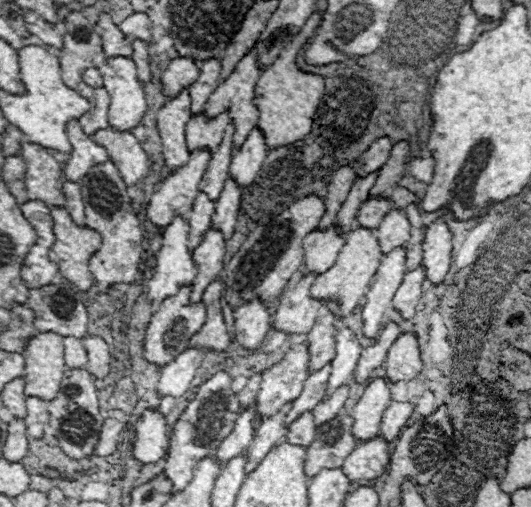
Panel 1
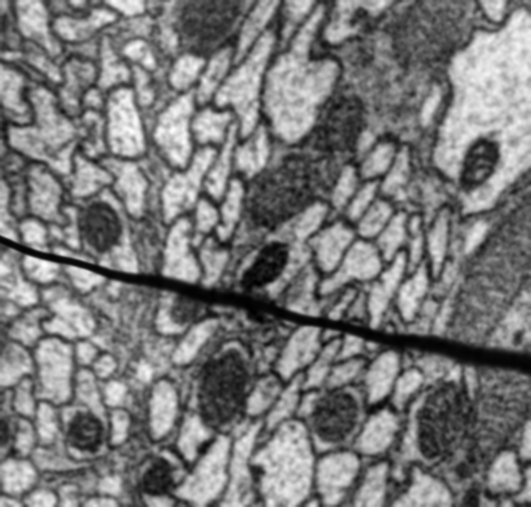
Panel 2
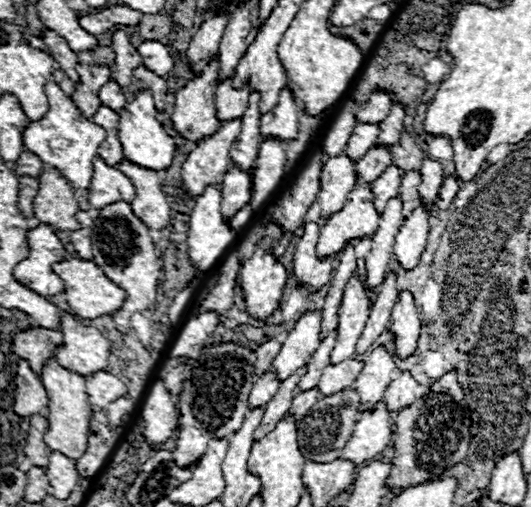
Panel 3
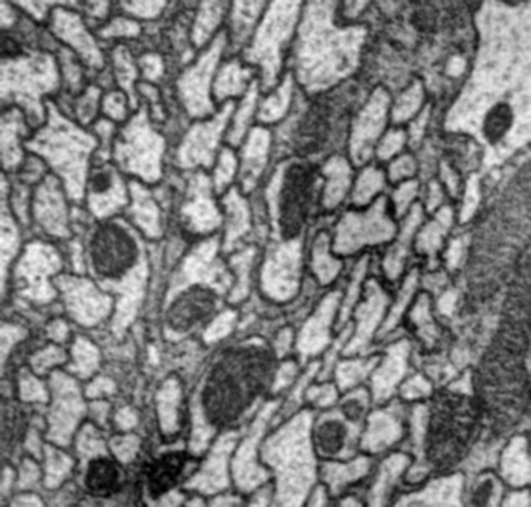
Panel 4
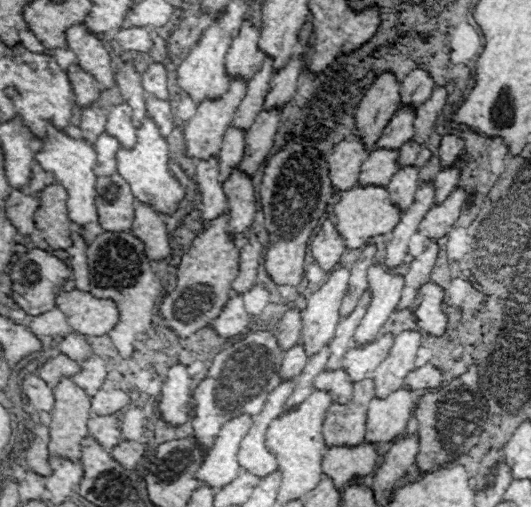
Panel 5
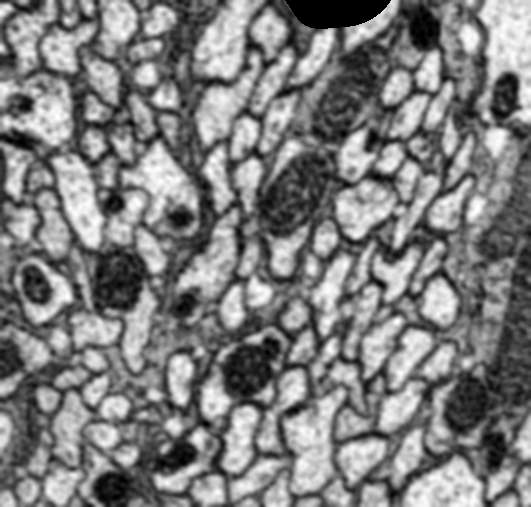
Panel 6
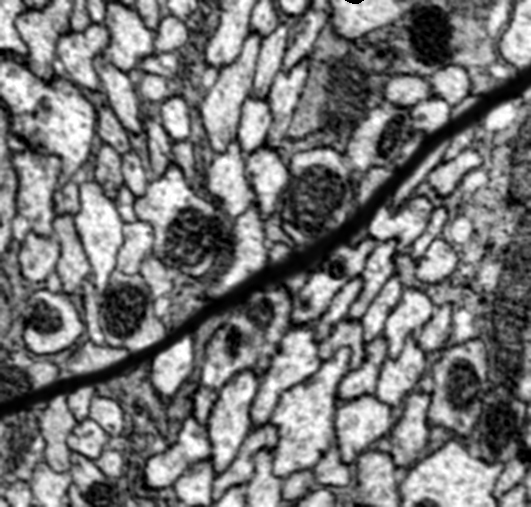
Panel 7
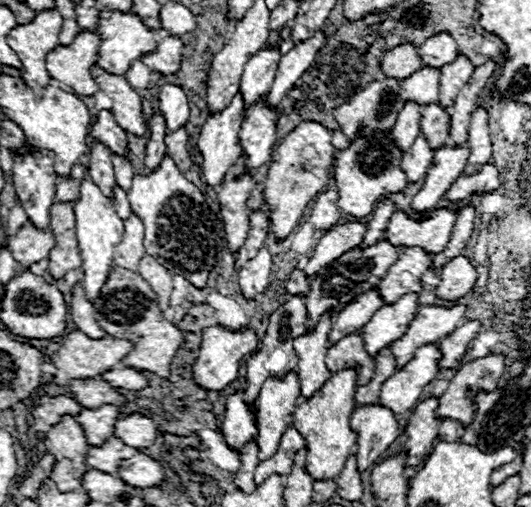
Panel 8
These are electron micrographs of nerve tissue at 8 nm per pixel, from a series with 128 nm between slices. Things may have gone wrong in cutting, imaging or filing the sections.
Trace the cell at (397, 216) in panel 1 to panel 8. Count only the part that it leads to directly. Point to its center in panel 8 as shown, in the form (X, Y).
(416, 163)

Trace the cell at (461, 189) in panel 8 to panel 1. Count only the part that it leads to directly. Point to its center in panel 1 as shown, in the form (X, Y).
(409, 293)

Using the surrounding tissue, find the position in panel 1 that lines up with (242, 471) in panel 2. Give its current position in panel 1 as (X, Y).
(238, 485)

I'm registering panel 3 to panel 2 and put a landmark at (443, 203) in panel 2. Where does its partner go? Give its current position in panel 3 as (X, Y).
(429, 172)

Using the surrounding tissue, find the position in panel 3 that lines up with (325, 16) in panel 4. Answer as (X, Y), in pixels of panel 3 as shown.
(326, 12)

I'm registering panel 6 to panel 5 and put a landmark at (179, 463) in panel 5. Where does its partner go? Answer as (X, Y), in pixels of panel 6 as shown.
(178, 456)

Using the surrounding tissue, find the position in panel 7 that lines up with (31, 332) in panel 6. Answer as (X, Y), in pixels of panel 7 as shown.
(33, 355)

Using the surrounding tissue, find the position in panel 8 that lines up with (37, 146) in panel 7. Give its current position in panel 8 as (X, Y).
(27, 134)

